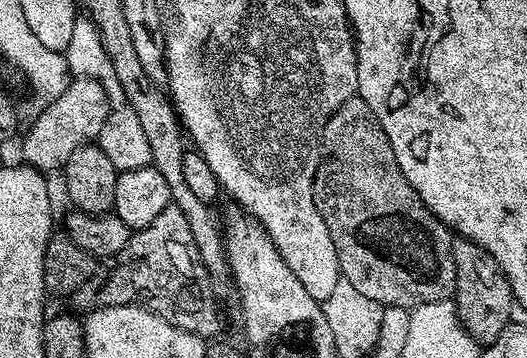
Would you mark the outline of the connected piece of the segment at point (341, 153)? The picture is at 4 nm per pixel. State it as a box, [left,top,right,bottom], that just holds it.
[313,94,457,309]

